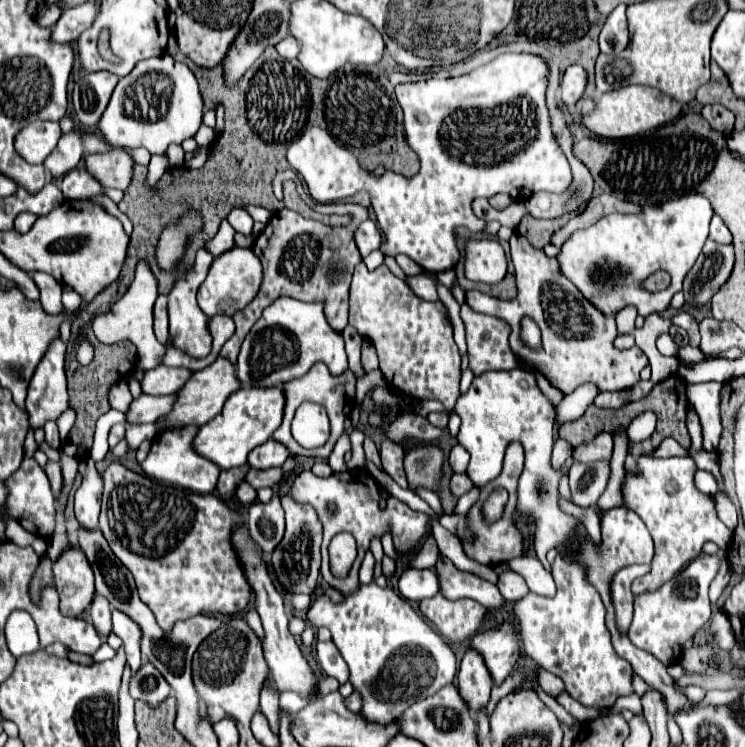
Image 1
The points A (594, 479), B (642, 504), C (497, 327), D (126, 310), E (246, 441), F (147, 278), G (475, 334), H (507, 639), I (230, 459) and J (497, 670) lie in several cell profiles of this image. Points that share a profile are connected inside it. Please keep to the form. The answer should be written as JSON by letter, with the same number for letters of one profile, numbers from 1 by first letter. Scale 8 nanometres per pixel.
{"A":1,"B":2,"C":3,"D":4,"E":5,"F":4,"G":3,"H":6,"I":5,"J":6}

